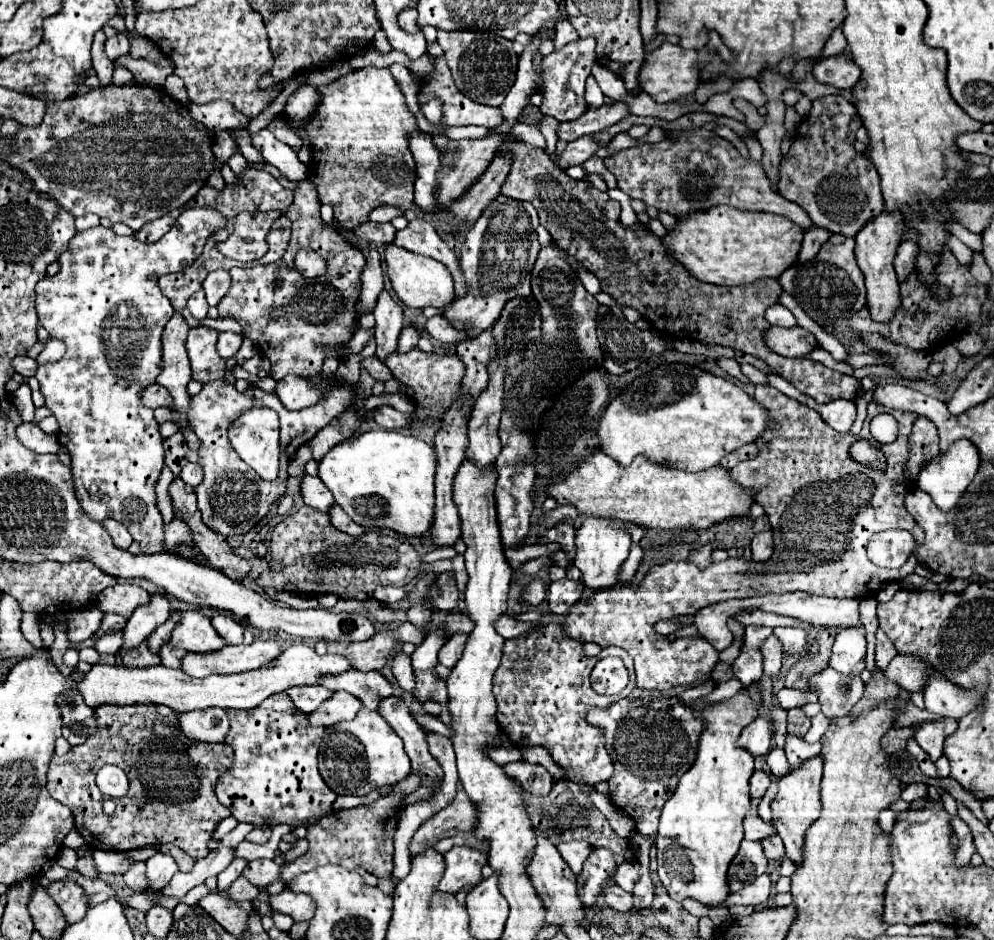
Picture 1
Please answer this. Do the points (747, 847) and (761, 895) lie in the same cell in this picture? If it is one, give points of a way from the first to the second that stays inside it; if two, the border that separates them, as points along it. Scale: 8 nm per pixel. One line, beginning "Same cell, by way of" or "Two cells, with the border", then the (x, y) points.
Two cells, with the border (732, 892), (740, 891), (743, 887), (745, 887), (745, 885), (753, 883), (755, 879), (758, 879), (761, 875), (766, 874)

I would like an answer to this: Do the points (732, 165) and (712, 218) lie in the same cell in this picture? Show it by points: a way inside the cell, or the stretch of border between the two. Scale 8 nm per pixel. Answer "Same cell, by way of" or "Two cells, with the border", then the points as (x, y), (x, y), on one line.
Two cells, with the border (677, 218), (688, 217), (695, 211), (707, 210), (719, 205), (728, 205), (742, 210), (774, 213), (789, 219), (789, 221), (795, 224)

